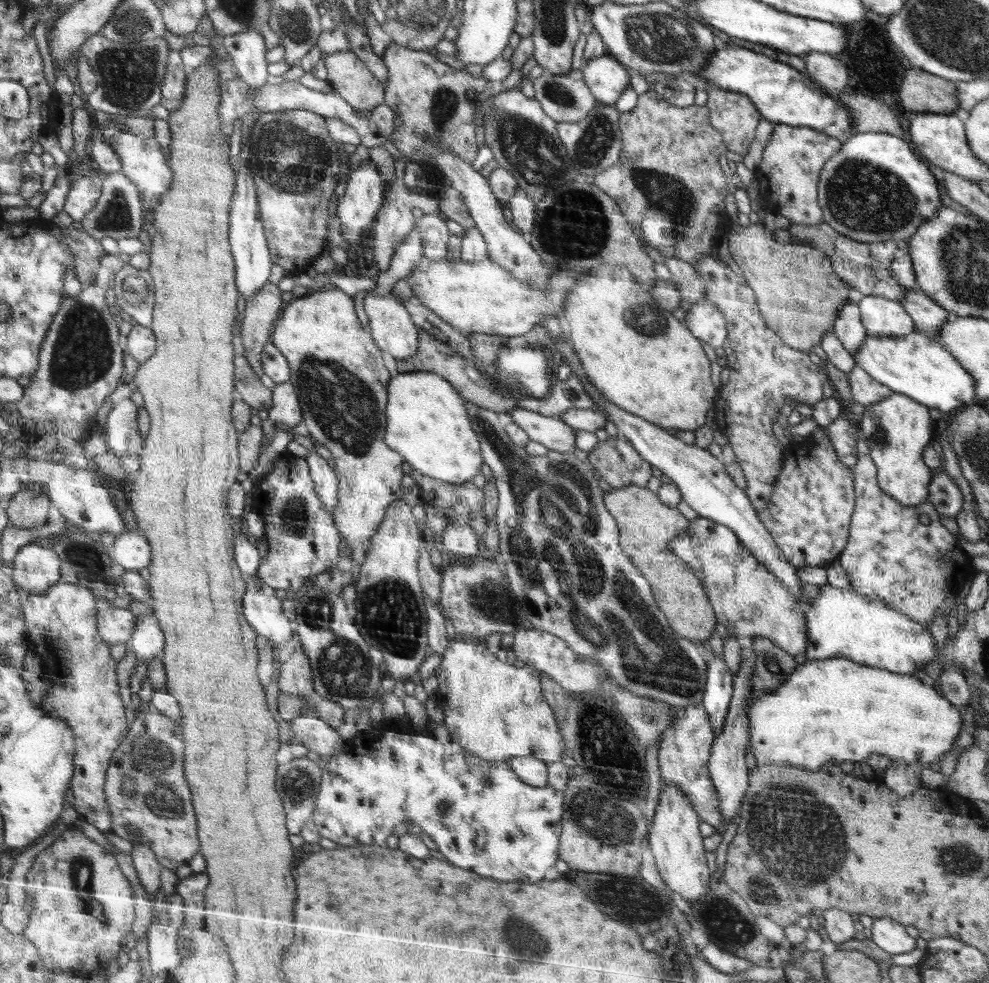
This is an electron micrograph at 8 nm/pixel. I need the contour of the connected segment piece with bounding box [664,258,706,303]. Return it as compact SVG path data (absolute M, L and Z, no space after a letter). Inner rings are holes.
M665 258L664 264L670 271L670 281L680 291L682 298L694 303L704 297L706 287L702 283L702 277L696 274L691 264L678 260L678 258Z

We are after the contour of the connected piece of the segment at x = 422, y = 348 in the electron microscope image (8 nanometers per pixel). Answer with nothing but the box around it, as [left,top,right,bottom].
[392,328,517,413]

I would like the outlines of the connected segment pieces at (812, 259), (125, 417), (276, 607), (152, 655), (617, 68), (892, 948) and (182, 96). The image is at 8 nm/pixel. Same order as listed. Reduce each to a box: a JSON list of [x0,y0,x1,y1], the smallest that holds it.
[[729,224,851,355],[105,398,147,456],[244,576,294,647],[127,612,166,662],[581,53,631,106],[870,918,916,955],[161,52,190,112]]

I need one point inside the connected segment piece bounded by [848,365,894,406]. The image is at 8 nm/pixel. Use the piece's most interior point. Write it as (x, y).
(865, 390)

